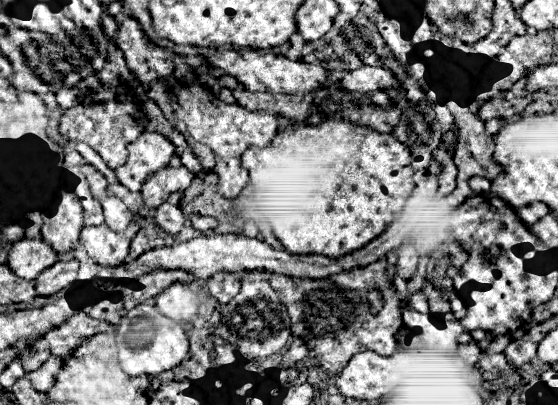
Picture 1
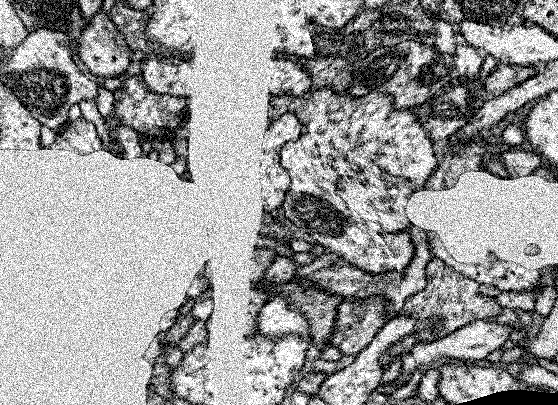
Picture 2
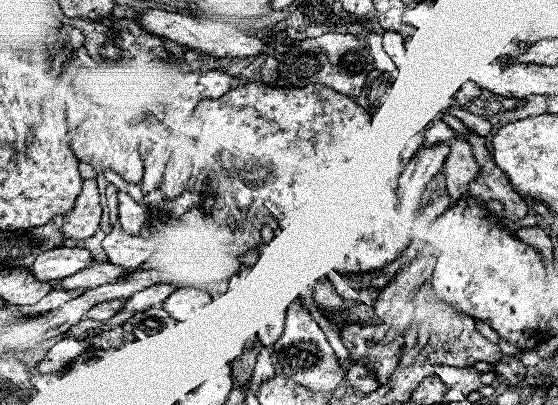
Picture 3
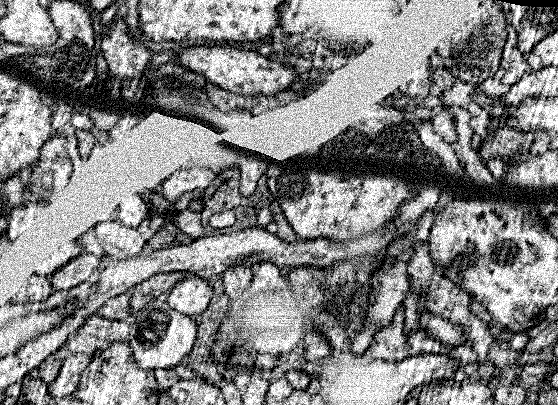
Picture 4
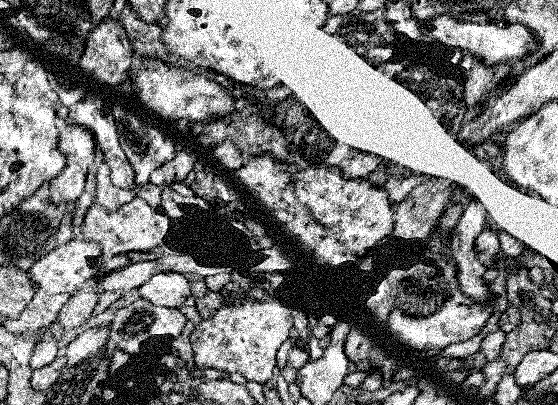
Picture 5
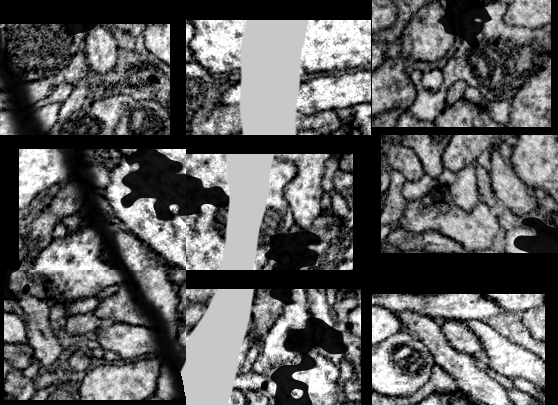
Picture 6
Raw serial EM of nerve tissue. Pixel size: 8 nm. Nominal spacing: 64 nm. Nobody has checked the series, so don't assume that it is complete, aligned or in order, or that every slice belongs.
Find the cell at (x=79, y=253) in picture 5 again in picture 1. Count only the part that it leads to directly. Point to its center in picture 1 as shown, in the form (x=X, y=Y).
(x=28, y=258)

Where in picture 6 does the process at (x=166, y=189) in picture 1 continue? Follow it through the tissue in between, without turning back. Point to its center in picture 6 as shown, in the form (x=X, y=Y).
(x=402, y=160)

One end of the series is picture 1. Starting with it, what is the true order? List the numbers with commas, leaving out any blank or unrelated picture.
1, 4, 3, 6, 2, 5

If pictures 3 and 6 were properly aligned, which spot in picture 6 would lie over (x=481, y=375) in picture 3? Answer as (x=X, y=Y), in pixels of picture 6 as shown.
(x=106, y=334)

